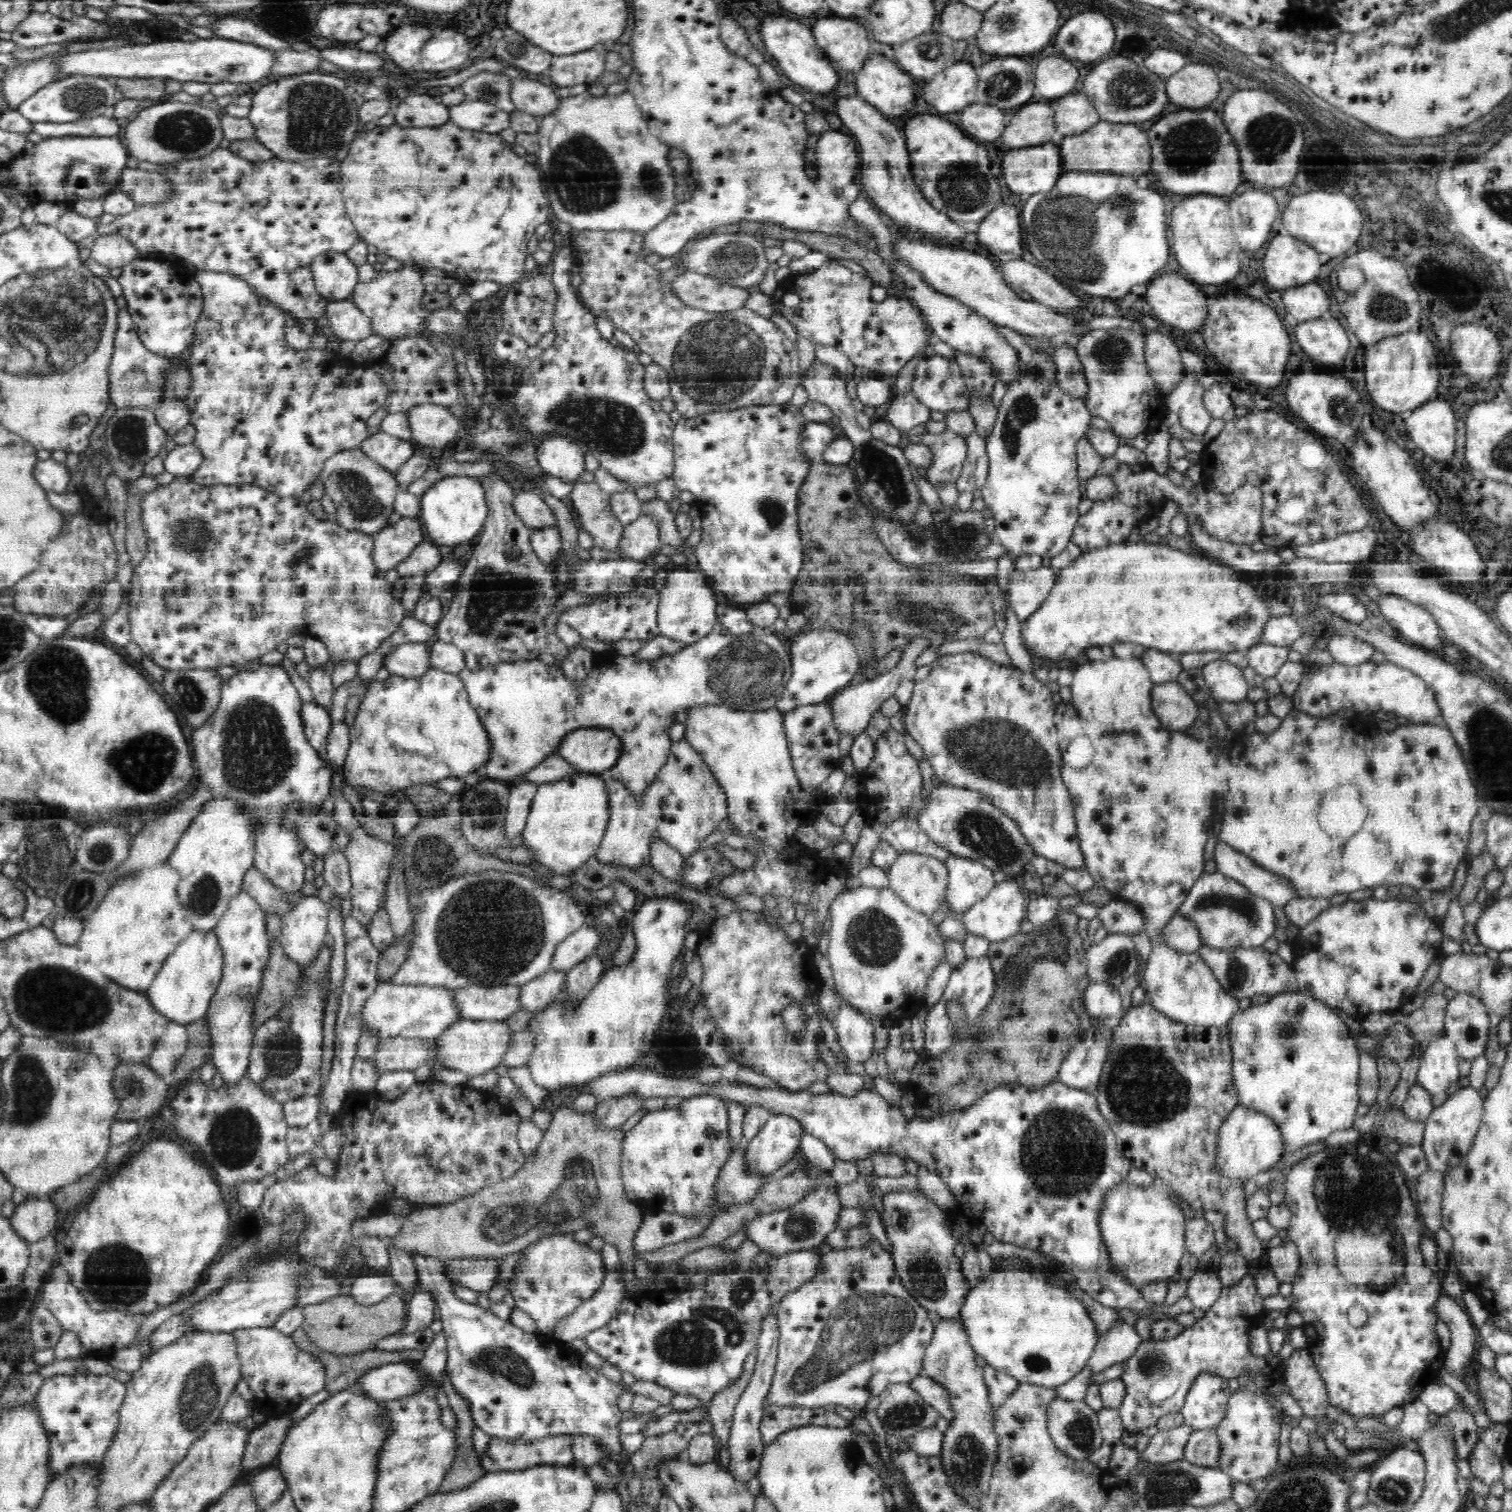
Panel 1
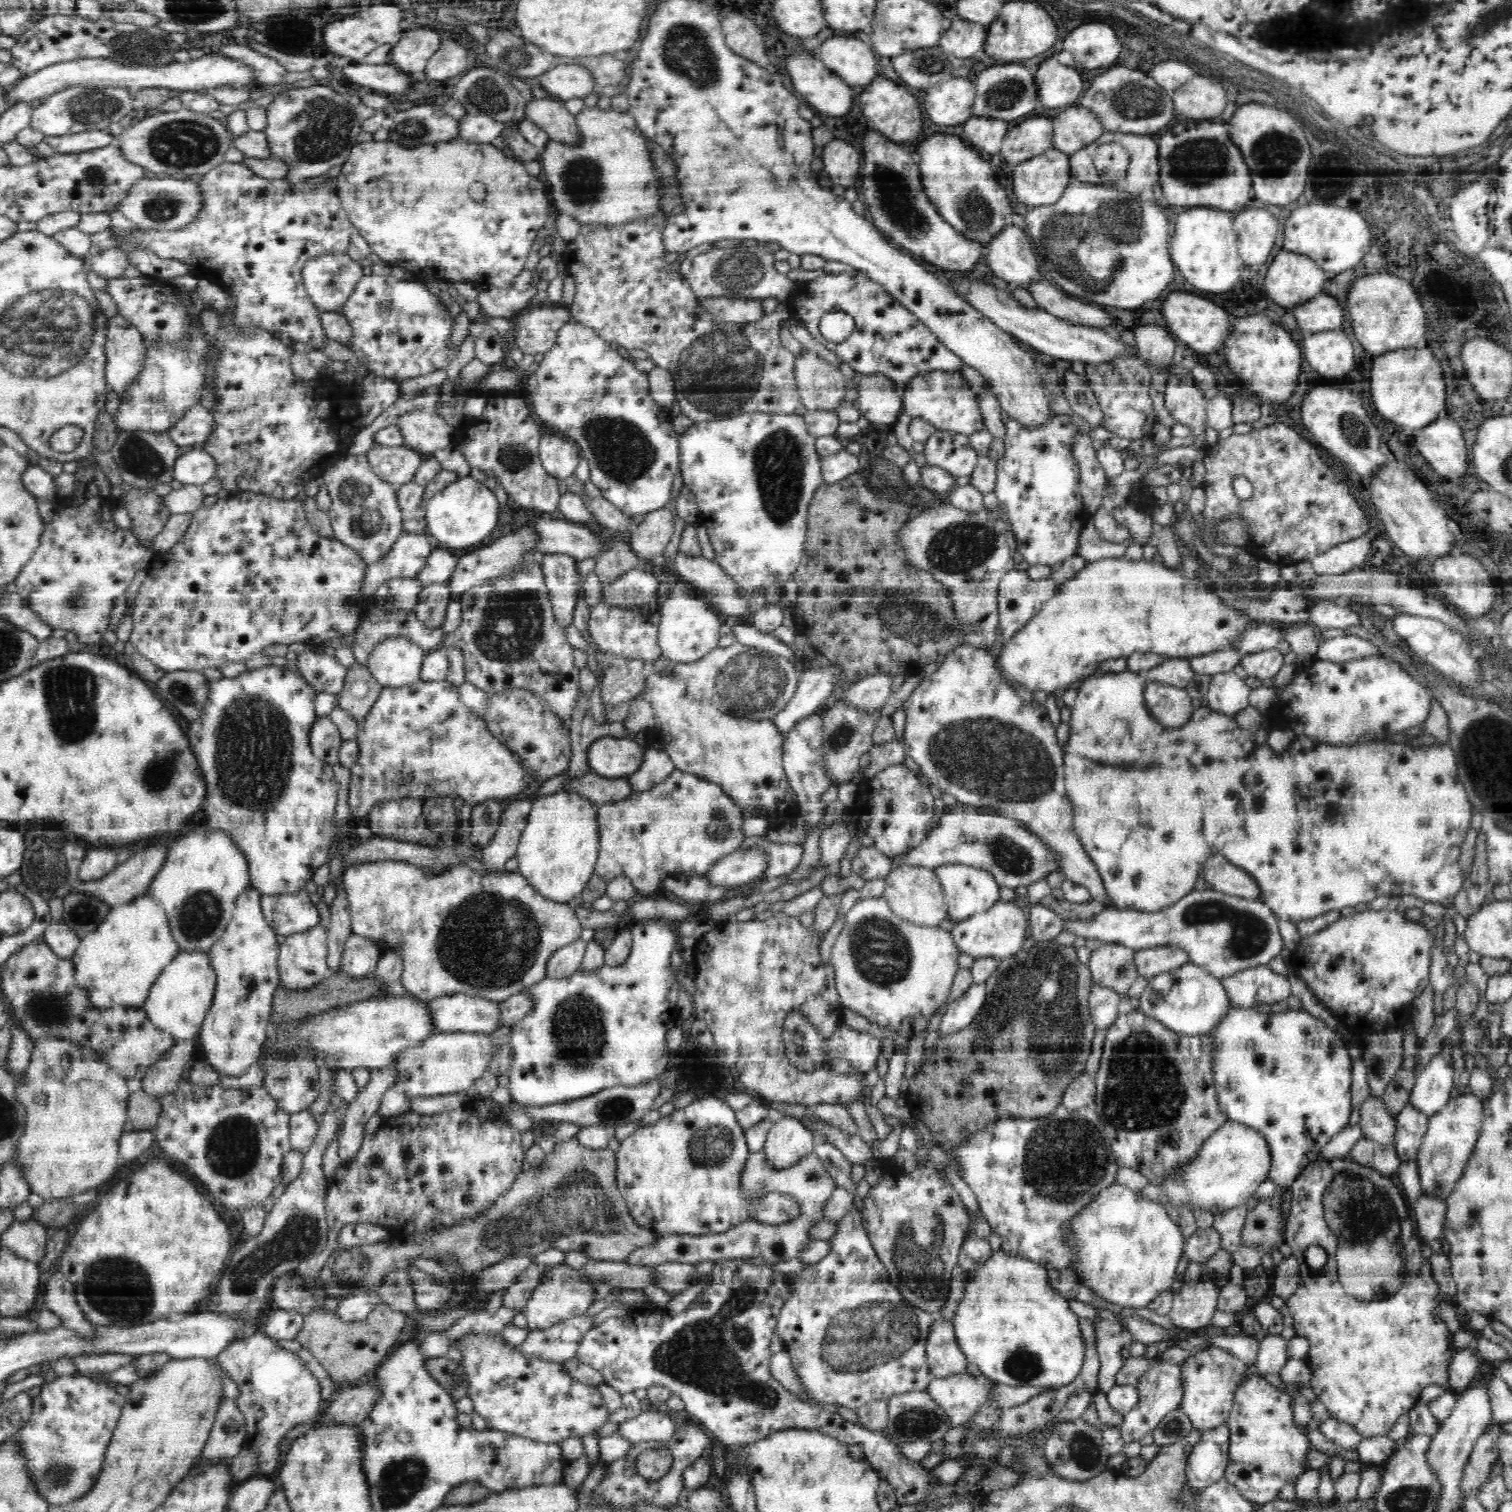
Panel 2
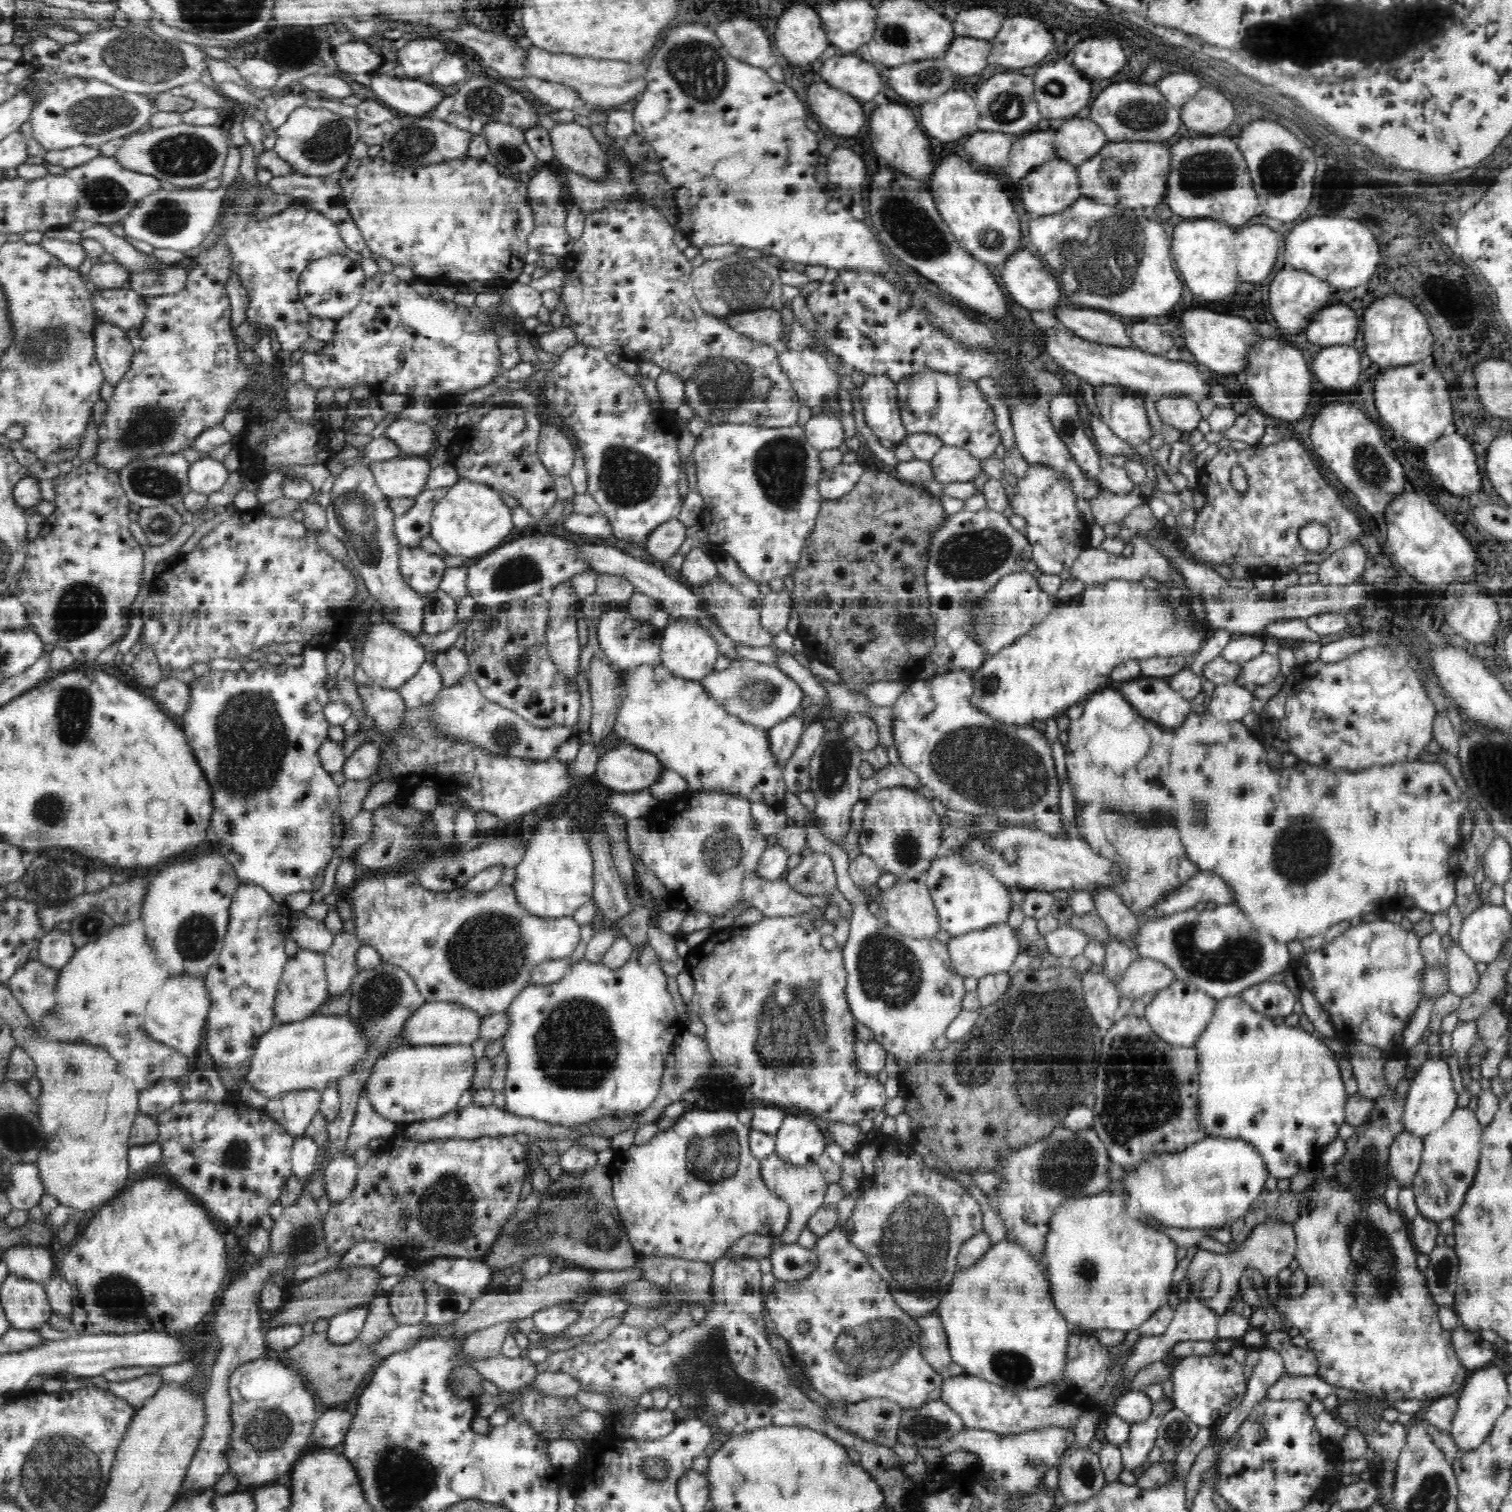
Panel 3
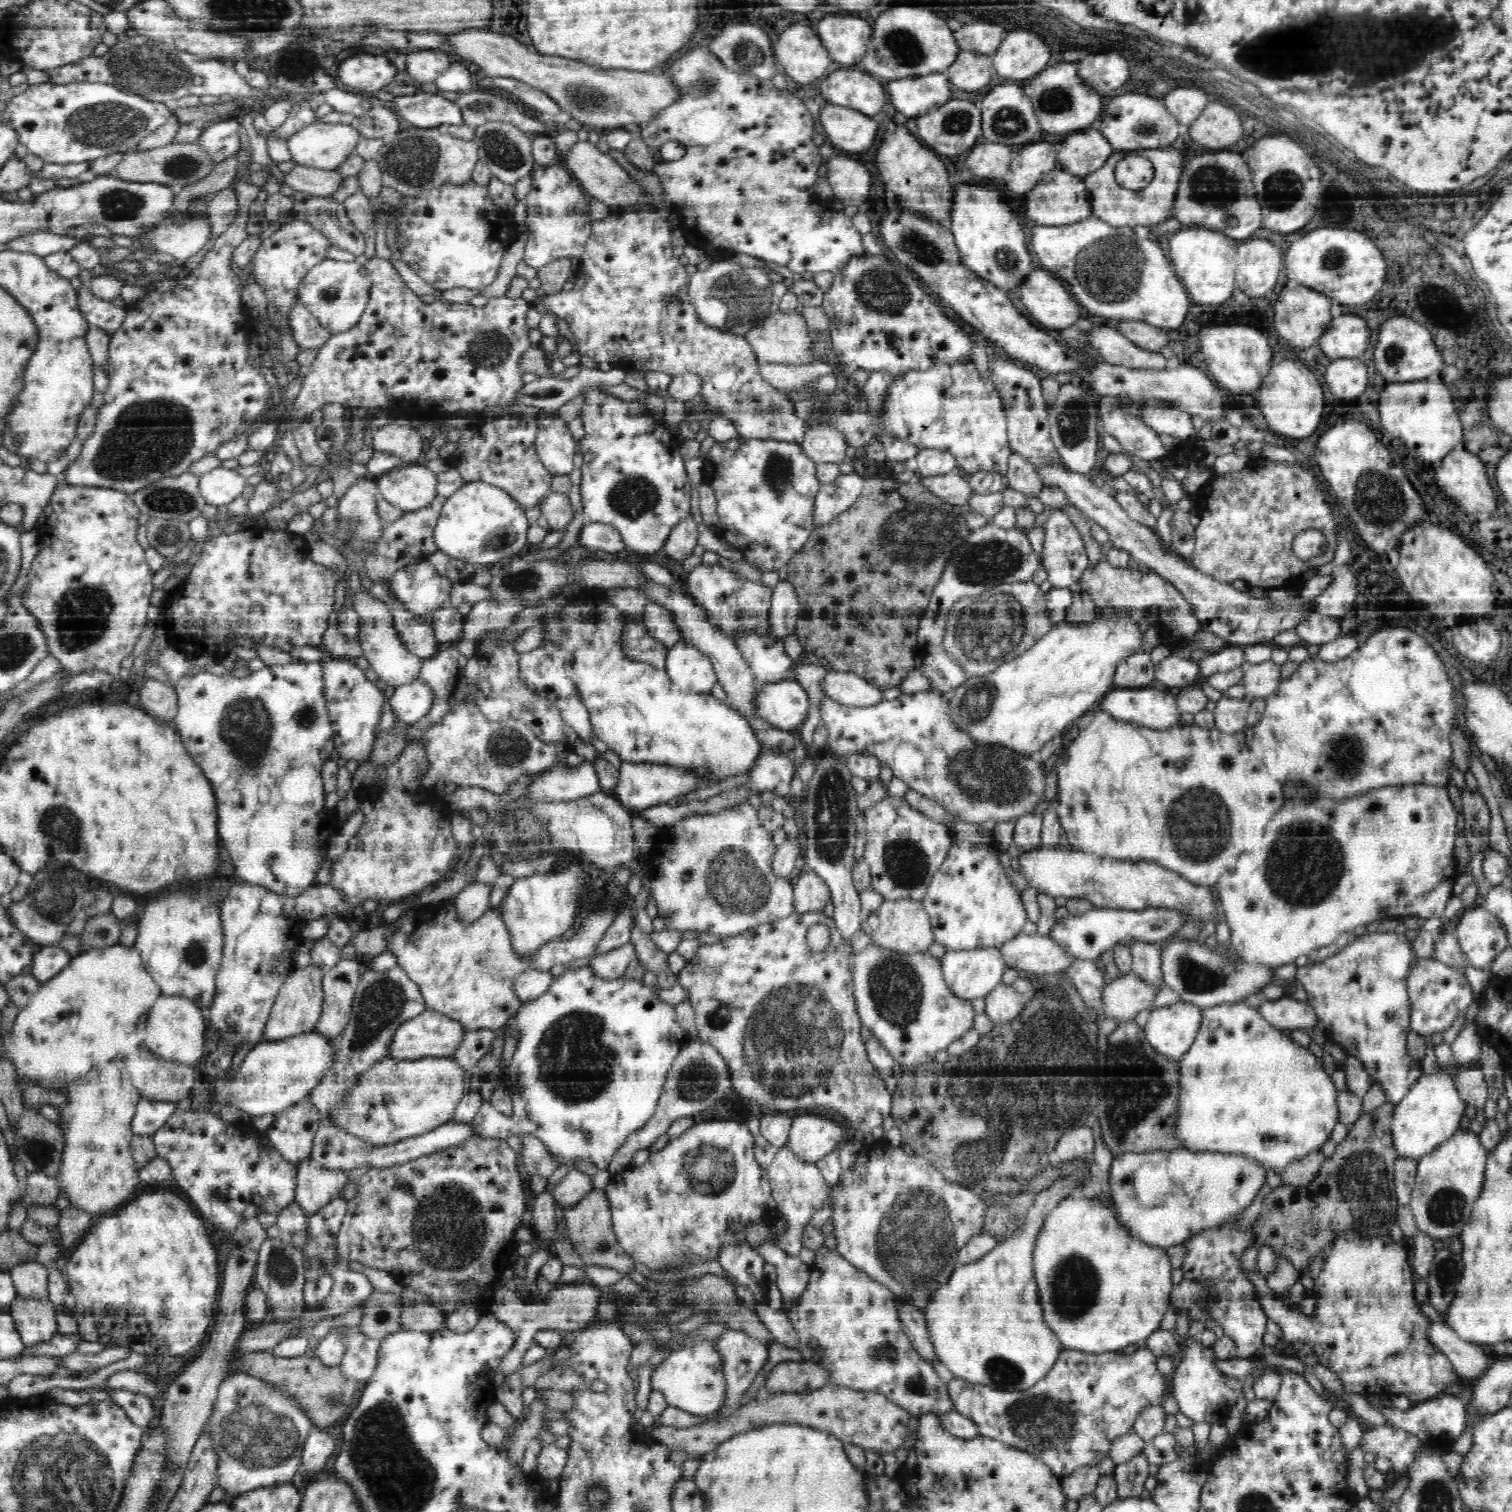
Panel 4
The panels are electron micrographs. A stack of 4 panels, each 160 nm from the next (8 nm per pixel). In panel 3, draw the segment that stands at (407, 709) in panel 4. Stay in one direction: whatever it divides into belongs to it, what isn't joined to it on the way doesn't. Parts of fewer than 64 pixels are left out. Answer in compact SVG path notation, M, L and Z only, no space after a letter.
M426 661L406 684L398 688L398 691L402 693L405 707L416 710L419 706L434 702L442 687L443 680L438 667Z

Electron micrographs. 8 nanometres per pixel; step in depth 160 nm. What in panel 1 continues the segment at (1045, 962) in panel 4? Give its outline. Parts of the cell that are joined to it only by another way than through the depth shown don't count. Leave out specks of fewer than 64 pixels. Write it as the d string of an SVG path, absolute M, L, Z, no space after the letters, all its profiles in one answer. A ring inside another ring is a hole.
M1217 871L1198 877L1176 915L1188 917L1196 925L1202 945L1210 949L1256 949L1274 934L1273 904ZM1108 901L1098 912L1100 924L1108 934L1122 933L1132 935L1145 933L1146 918L1135 905L1128 905L1124 901Z

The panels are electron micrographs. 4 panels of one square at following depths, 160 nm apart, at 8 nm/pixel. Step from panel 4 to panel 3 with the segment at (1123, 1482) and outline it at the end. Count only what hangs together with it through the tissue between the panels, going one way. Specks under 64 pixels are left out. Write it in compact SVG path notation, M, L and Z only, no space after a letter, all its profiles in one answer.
M1162 1399L1162 1401L1154 1401L1150 1416L1145 1421L1132 1423L1128 1438L1119 1446L1121 1452L1122 1466L1124 1469L1133 1473L1135 1468L1140 1468L1144 1462L1148 1461L1147 1456L1150 1450L1155 1446L1157 1439L1158 1427L1162 1424L1163 1416L1174 1407L1174 1402Z

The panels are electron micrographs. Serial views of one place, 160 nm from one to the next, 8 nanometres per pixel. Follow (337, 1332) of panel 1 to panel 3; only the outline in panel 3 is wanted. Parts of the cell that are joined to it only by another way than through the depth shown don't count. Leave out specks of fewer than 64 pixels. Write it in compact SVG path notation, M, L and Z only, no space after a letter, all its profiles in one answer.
M374 1297L370 1302L370 1310L368 1310L364 1326L352 1344L337 1346L327 1338L326 1332L313 1331L312 1334L303 1336L300 1344L286 1350L290 1364L294 1364L294 1369L306 1374L310 1392L318 1394L324 1406L338 1406L338 1404L348 1402L360 1388L362 1380L366 1378L366 1372L370 1372L378 1365L379 1362L376 1356L373 1356L371 1347L399 1325L396 1317L390 1314L388 1309L388 1297Z

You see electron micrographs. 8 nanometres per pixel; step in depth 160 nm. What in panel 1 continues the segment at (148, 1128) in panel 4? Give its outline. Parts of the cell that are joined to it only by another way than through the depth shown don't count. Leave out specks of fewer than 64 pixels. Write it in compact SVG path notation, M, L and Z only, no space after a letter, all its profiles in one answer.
M168 1021L164 1032L146 1064L159 1076L169 1078L182 1060L182 1054L188 1048L187 1026Z

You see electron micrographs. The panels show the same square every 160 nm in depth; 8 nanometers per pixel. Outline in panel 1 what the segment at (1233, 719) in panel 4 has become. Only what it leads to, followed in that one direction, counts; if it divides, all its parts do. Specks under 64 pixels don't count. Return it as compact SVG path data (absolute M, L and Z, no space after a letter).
M1225 658L1208 662L1201 671L1216 701L1240 702L1248 696L1251 686L1244 679L1243 670Z

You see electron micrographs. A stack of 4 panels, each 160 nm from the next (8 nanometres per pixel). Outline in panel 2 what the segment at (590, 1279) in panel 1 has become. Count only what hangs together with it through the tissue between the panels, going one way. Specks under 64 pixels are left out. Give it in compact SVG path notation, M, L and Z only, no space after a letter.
M566 1263L552 1265L539 1280L532 1296L521 1308L531 1330L544 1329L575 1315L585 1313L594 1301L594 1285L592 1281L582 1279L580 1269L574 1269Z

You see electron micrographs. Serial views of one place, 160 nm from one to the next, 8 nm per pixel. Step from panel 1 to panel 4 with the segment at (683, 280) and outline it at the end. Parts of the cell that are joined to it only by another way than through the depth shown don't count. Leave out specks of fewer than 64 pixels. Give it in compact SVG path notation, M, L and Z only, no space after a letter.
M800 309L772 314L771 317L765 318L760 326L752 329L745 339L752 345L756 359L760 362L794 365L814 362L814 356L810 352L812 340L808 334L806 321L800 316Z

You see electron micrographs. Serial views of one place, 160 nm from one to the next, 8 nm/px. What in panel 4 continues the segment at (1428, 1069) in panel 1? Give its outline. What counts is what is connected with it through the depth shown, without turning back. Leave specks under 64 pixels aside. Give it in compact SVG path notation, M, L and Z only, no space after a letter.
M1444 1072L1424 1074L1418 1078L1412 1089L1396 1105L1391 1121L1393 1148L1396 1156L1410 1157L1416 1161L1434 1153L1440 1145L1448 1142L1460 1129L1465 1103L1456 1089L1454 1079Z

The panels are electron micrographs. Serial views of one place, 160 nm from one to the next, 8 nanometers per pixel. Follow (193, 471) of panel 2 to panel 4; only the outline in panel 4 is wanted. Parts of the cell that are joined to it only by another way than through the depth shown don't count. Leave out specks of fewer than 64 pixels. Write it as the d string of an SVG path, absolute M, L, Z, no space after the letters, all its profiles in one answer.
M218 466L199 477L199 489L208 504L220 506L234 500L244 488L246 477L236 469Z

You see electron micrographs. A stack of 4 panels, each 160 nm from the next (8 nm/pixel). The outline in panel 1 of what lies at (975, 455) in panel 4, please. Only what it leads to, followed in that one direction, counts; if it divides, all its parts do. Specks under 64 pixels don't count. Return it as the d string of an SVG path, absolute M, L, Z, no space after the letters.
M935 352L919 360L915 368L911 391L916 400L926 405L931 411L939 411L942 414L948 414L952 410L968 412L969 392L958 363Z

